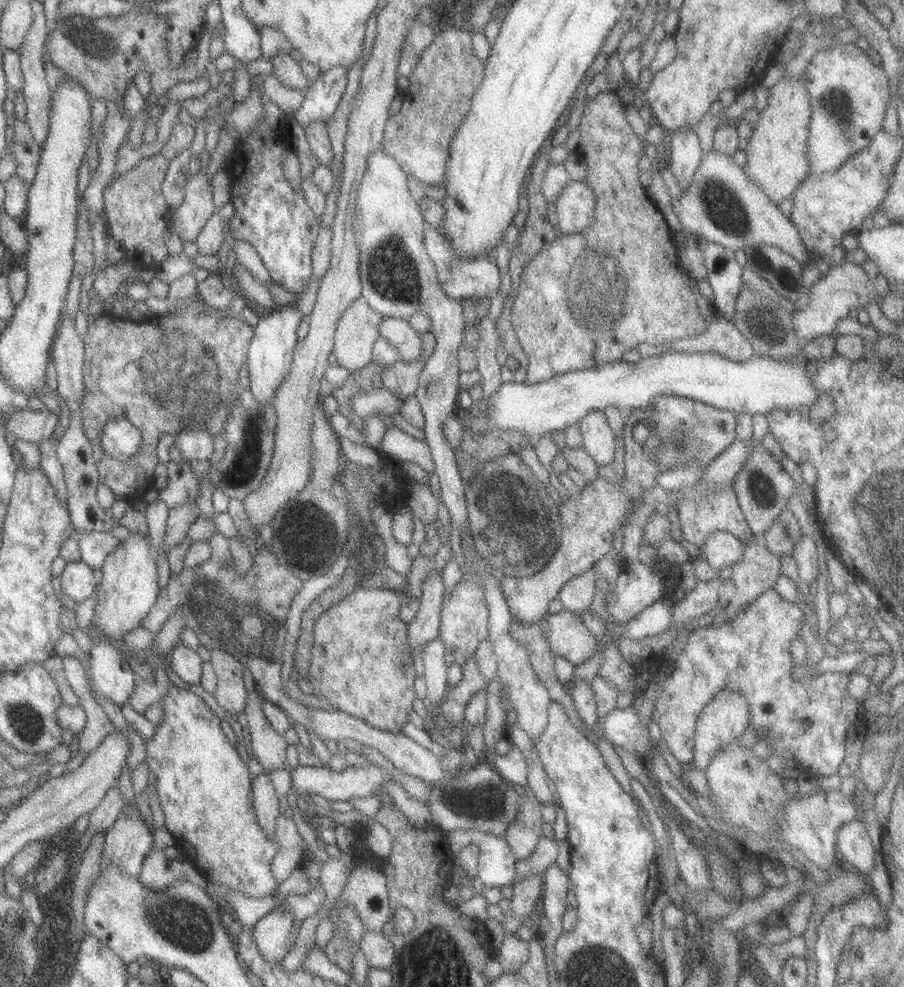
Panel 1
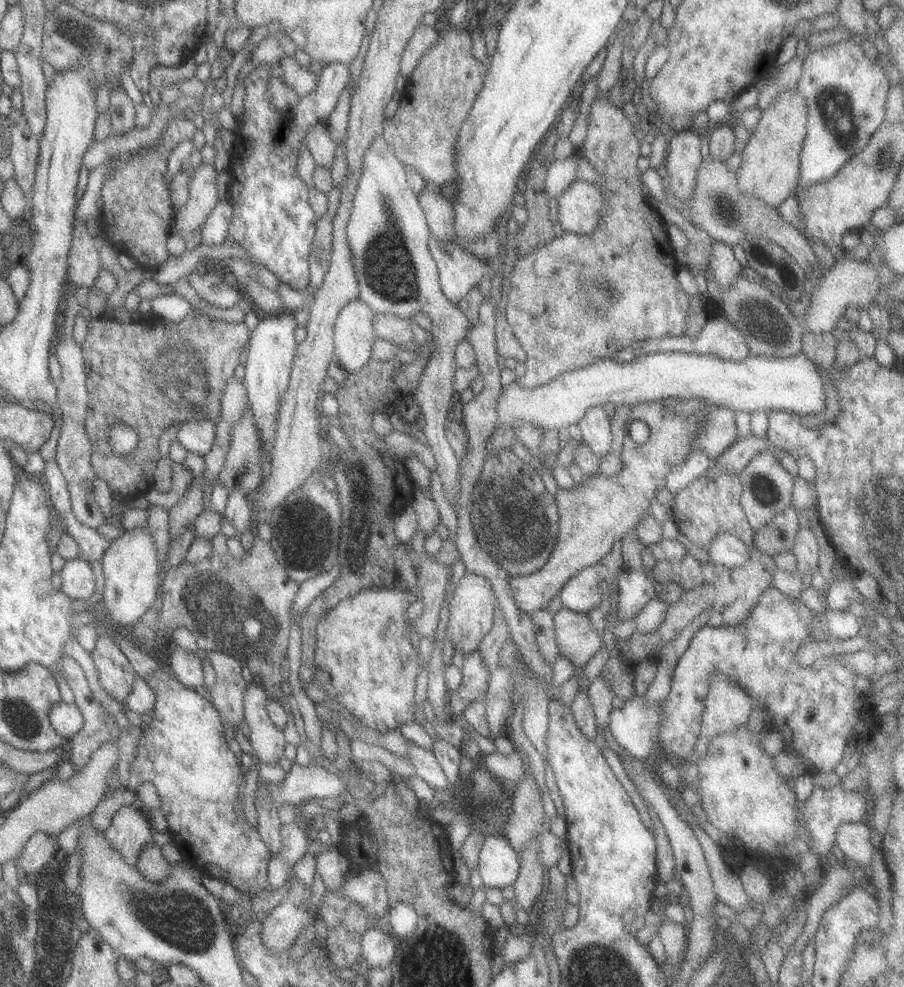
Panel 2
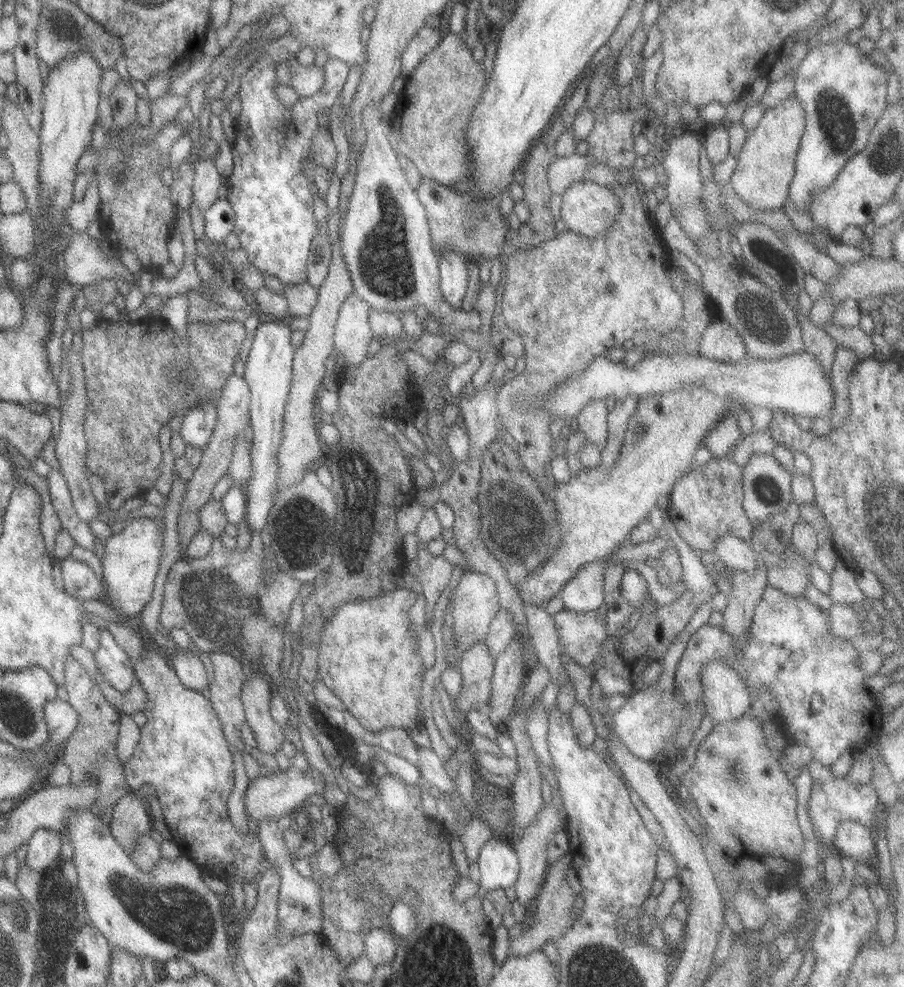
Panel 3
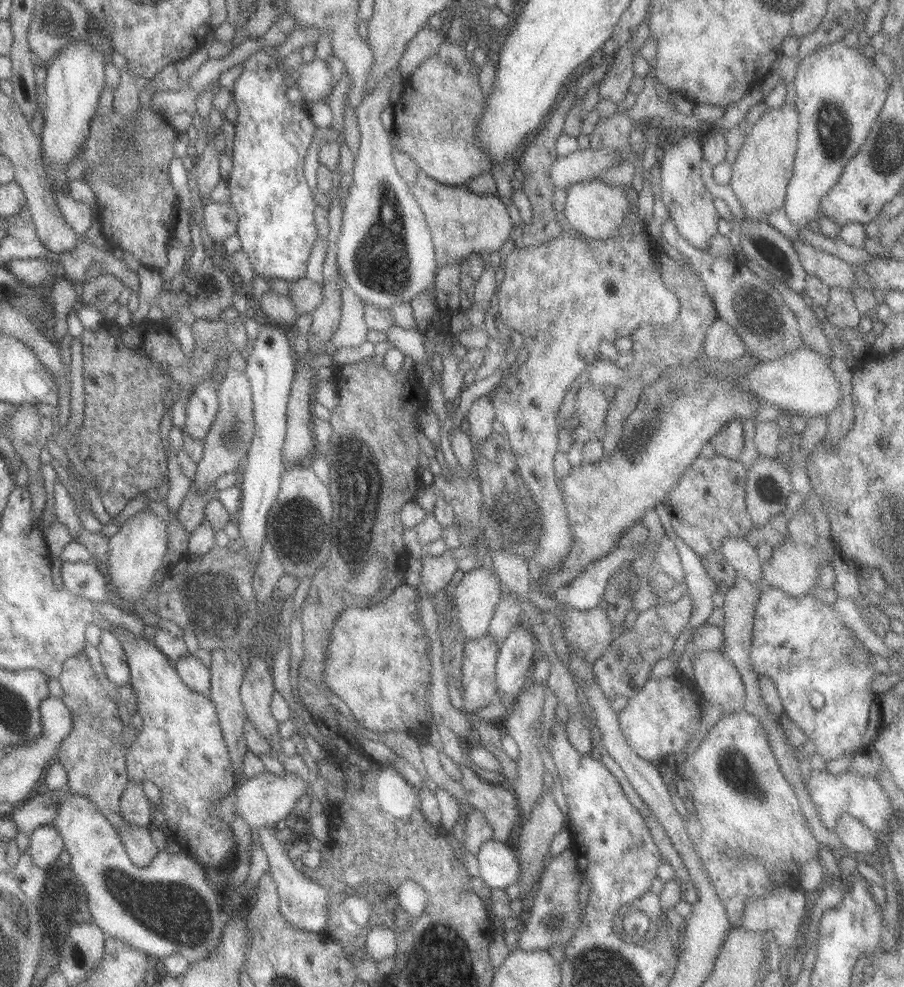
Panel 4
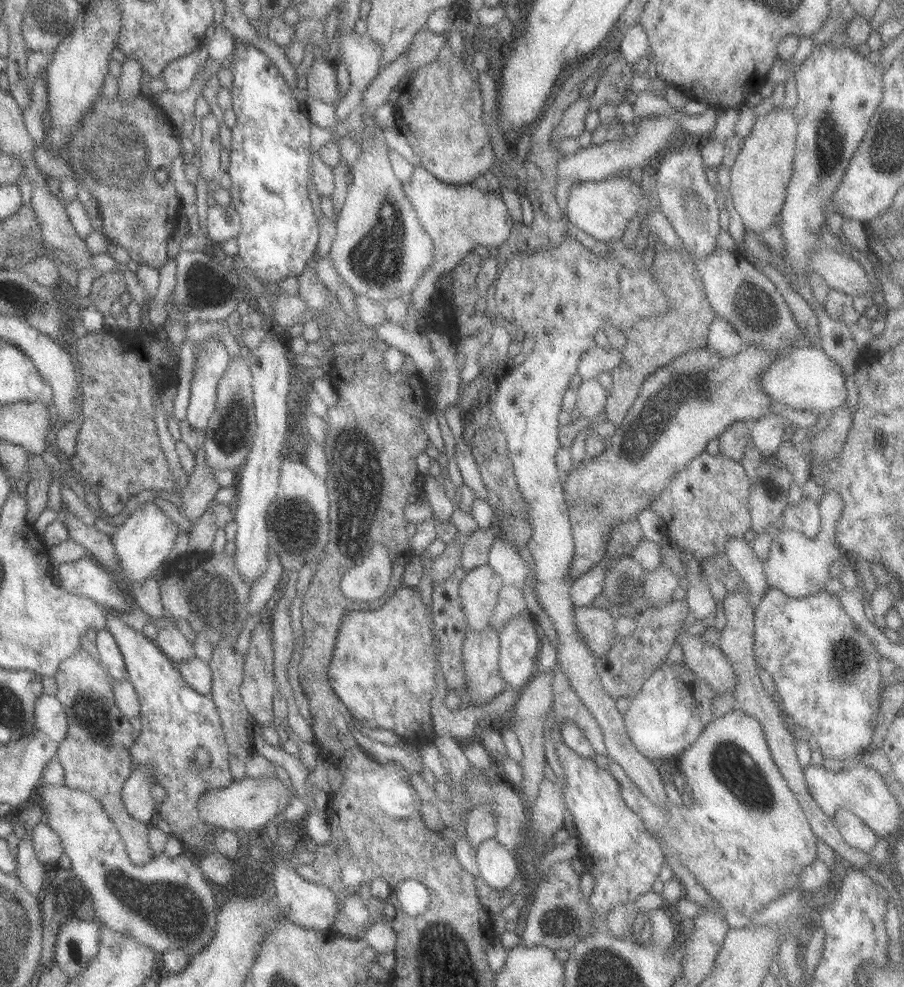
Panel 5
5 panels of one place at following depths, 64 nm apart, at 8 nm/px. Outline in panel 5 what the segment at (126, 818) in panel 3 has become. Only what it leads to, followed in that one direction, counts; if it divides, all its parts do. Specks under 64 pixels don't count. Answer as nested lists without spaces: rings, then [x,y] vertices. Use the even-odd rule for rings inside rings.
[[[137,767],[129,773],[123,786],[120,797],[127,814],[136,821],[149,825],[149,820],[155,812],[155,801],[151,797],[151,784],[155,779],[151,777],[151,769]]]

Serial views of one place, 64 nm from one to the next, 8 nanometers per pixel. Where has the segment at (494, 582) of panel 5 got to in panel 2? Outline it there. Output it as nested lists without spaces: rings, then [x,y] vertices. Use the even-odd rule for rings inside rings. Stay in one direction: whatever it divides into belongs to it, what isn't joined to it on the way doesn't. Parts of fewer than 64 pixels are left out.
[[[465,571],[452,590],[452,598],[446,602],[448,617],[445,636],[454,651],[464,656],[478,648],[483,635],[493,624],[493,602],[496,602],[496,599],[487,579]]]

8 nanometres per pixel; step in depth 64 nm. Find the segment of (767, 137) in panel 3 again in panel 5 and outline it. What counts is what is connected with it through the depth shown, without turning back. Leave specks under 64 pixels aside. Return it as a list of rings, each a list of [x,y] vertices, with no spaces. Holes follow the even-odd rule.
[[[785,107],[773,108],[767,114],[756,117],[753,128],[742,140],[733,164],[729,167],[729,201],[744,230],[761,232],[769,228],[780,213],[786,186],[792,172],[796,135],[795,116]]]

